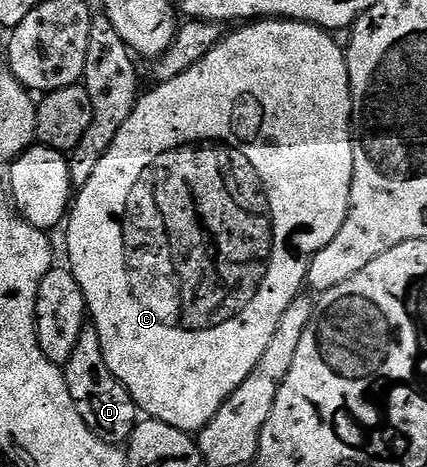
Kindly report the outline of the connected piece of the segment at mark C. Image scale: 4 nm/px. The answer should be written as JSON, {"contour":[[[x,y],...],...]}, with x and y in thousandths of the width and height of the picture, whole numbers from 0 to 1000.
{"contour":[[[618,39],[571,49],[553,60],[560,60],[553,69],[541,69],[534,77],[529,71],[515,84],[511,99],[489,107],[489,116],[480,116],[480,124],[471,124],[471,133],[461,133],[461,141],[433,150],[396,176],[363,180],[356,197],[337,195],[328,203],[311,244],[302,244],[302,261],[293,261],[293,270],[283,270],[283,278],[274,278],[274,296],[265,296],[265,313],[255,313],[255,321],[246,321],[246,338],[237,338],[237,347],[227,347],[227,358],[218,362],[218,375],[208,381],[208,390],[199,390],[199,398],[173,413],[171,435],[152,473],[159,557],[155,563],[190,612],[194,636],[204,649],[211,692],[227,707],[227,715],[237,715],[237,749],[246,758],[246,775],[255,784],[255,792],[265,792],[269,807],[293,827],[293,835],[311,852],[316,872],[337,893],[375,899],[396,912],[415,912],[415,921],[450,929],[464,929],[489,906],[499,887],[508,887],[508,878],[518,878],[518,869],[536,852],[536,844],[546,844],[546,835],[555,835],[555,827],[564,827],[564,818],[574,818],[574,809],[583,809],[593,784],[602,784],[602,775],[611,775],[611,758],[621,758],[621,749],[630,743],[630,730],[649,709],[649,690],[658,690],[658,672],[667,672],[667,664],[677,664],[677,647],[686,647],[712,623],[724,561],[761,527],[770,527],[770,518],[780,518],[780,510],[789,510],[813,465],[822,430],[822,392],[827,390],[822,178],[817,176],[813,122],[799,94],[775,79],[782,75],[768,62],[747,60],[740,51],[712,51],[705,43]]]}

